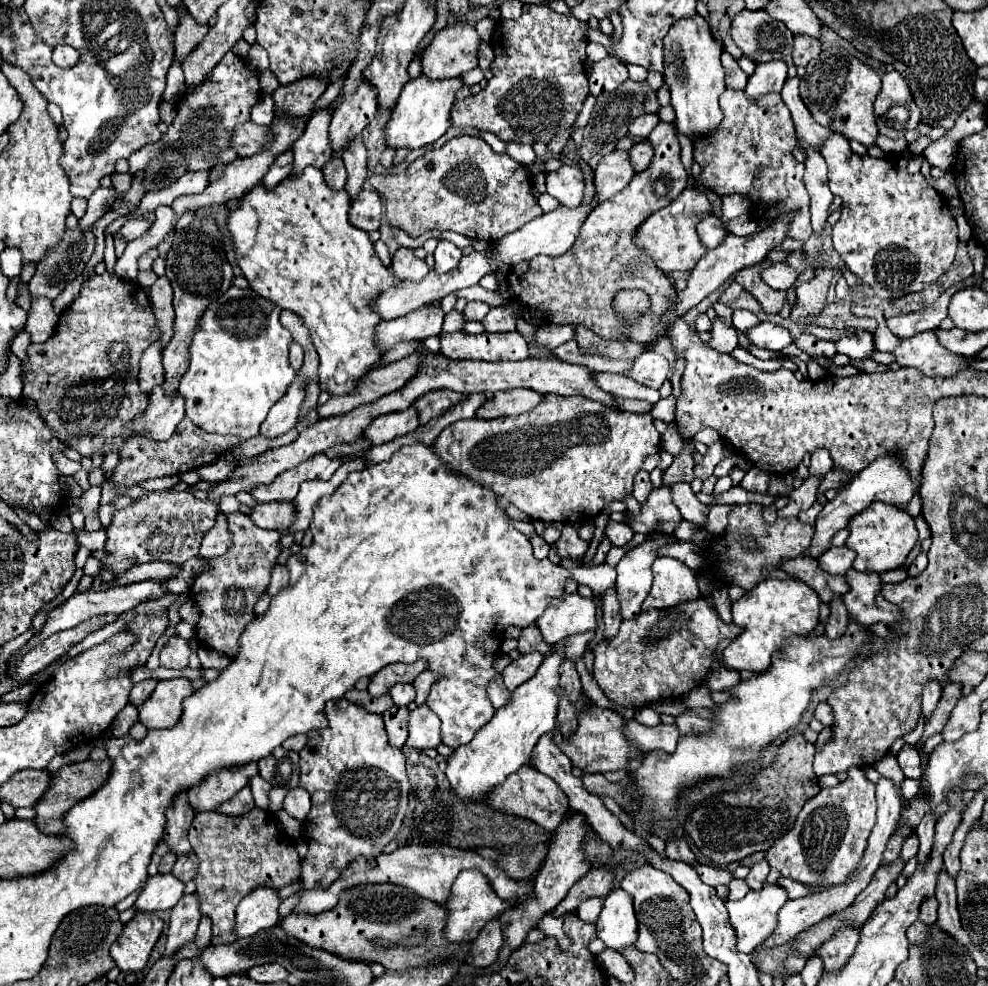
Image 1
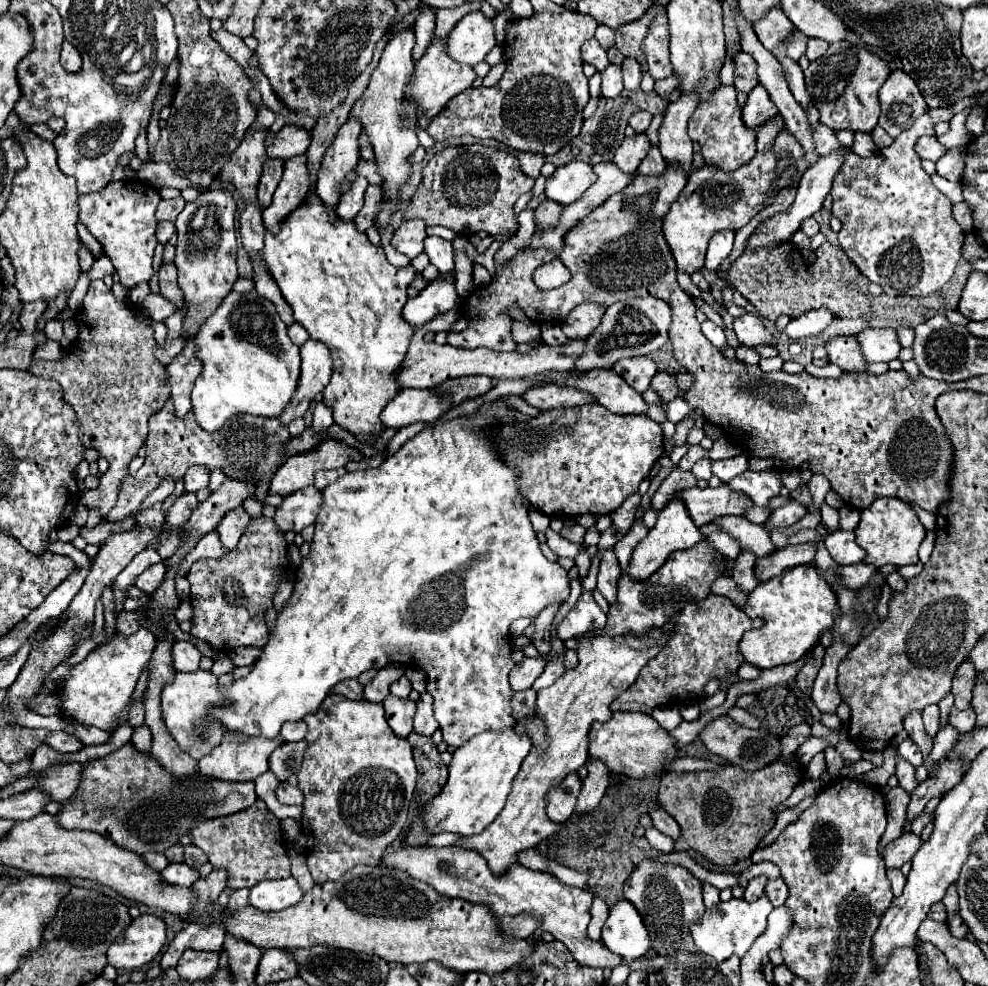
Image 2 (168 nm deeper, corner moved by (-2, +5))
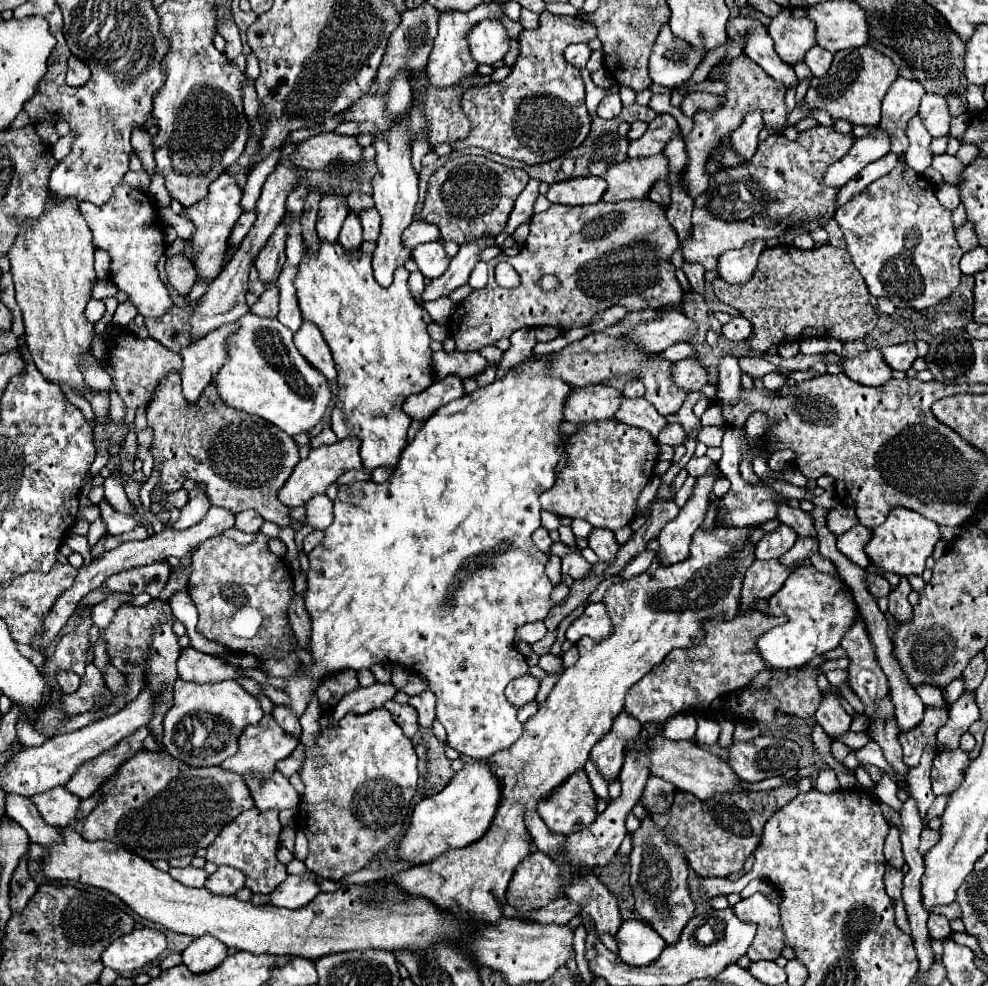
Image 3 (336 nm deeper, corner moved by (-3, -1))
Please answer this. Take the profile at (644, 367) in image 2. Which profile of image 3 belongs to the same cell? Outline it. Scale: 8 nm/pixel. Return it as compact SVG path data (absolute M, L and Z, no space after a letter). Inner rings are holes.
M632 379L632 381L628 381L626 385L624 385L624 391L622 391L622 395L624 397L642 397L644 395L644 385L642 385L642 381L638 381L638 379Z

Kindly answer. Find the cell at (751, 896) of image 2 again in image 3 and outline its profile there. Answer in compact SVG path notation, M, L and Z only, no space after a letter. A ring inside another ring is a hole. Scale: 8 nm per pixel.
M754 893L748 899L742 899L732 907L734 915L744 923L754 923L758 927L756 937L748 949L752 961L774 961L784 949L784 933L778 915L778 905L770 903L762 893Z

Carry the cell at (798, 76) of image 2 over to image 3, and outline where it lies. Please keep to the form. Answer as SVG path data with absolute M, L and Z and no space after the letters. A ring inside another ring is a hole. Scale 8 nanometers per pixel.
M736 15L726 25L728 37L746 37L746 55L758 63L770 77L784 83L786 87L798 83L794 69L786 65L774 51L774 41L768 35L768 29L756 19L746 15Z

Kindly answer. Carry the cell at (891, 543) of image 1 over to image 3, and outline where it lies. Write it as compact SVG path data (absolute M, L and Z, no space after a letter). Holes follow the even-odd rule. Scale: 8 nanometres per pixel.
M904 507L892 509L890 515L886 517L886 521L880 527L876 527L872 533L874 533L872 539L866 545L866 553L868 553L870 561L878 569L892 571L892 573L898 573L904 577L922 575L926 559L934 553L934 547L942 537L940 527L934 521L922 517L920 513L904 509Z

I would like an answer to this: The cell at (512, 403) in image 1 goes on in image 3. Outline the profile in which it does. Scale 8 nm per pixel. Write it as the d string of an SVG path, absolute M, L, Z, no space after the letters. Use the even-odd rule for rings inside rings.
M590 385L576 387L566 401L564 417L572 423L592 423L614 419L622 403L622 393L608 385Z

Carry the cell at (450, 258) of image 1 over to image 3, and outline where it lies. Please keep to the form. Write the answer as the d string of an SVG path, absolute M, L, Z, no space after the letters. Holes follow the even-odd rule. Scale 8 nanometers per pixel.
M438 241L418 245L412 251L412 259L416 261L420 273L426 279L438 279L450 265L450 257L446 255L442 243L438 243Z

